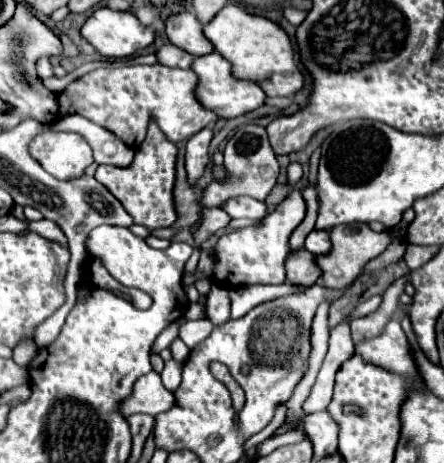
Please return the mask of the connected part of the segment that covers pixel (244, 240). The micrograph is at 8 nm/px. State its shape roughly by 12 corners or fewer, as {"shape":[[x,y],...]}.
{"shape":[[303,190],[217,242],[225,286],[283,284]]}

